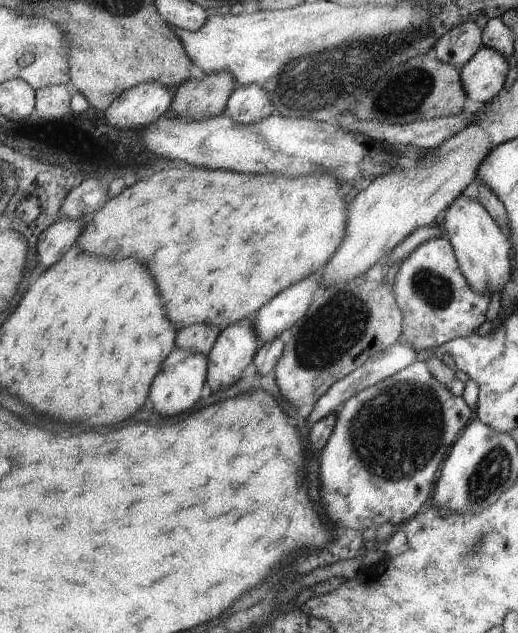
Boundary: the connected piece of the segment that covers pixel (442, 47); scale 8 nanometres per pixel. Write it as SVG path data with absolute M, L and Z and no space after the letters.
M473 22L453 26L434 45L436 57L446 64L461 66L480 48L480 33Z

